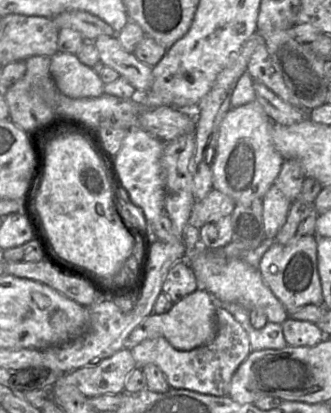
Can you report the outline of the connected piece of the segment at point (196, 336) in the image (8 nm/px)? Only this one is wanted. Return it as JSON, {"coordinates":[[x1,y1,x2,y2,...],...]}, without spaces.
{"coordinates":[[197,289,174,303,173,307,164,314,152,313,140,322,130,333,126,347,130,350,146,339,165,338,175,349,190,351,211,343,217,334,216,324,217,301,205,289]]}

